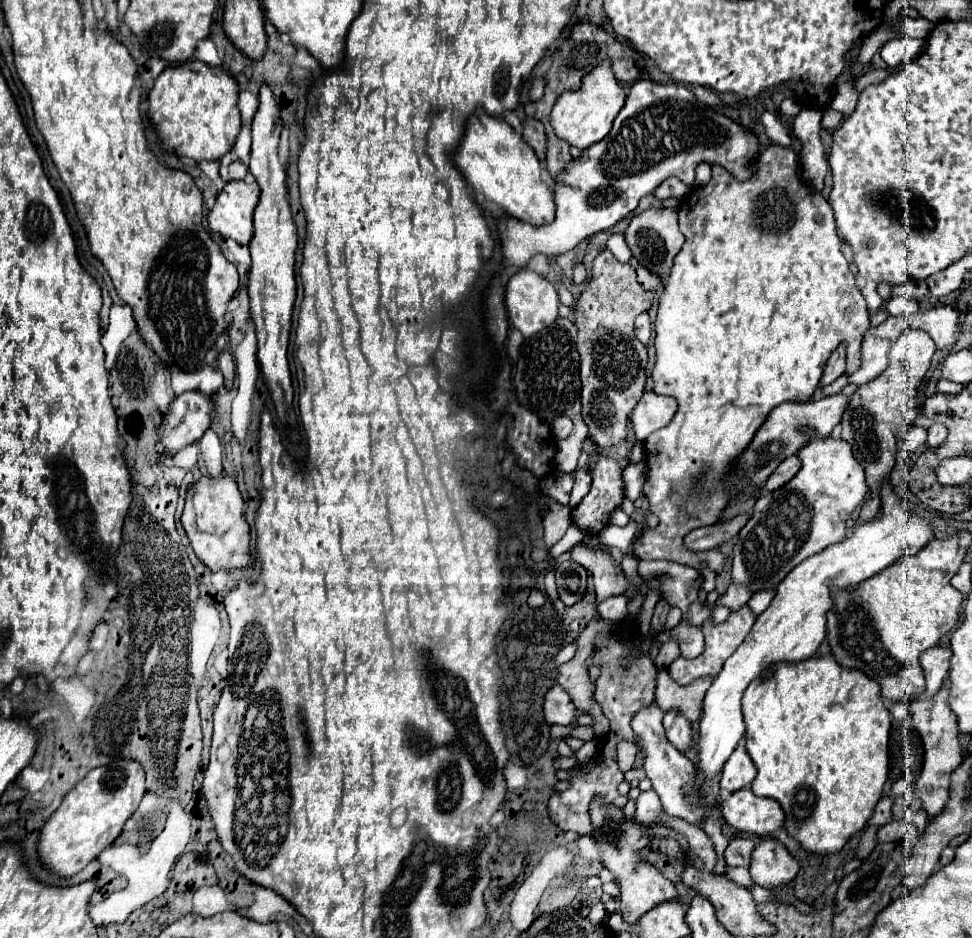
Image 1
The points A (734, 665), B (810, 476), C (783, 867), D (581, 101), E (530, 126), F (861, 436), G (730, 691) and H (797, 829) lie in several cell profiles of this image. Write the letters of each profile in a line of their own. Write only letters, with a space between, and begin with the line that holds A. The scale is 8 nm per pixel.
A G
B
C
D
E
F
H

